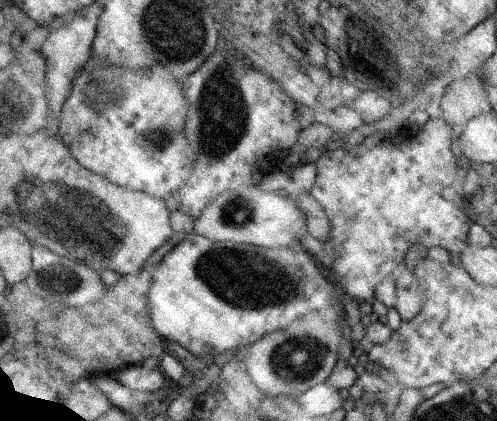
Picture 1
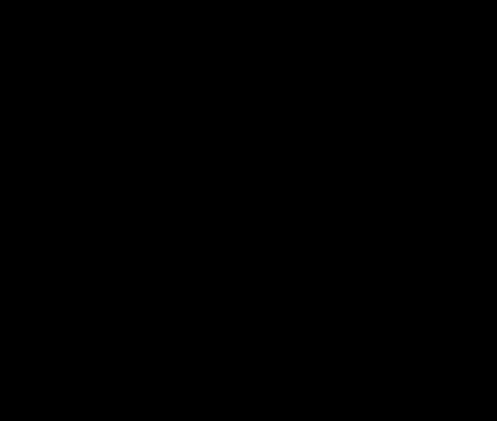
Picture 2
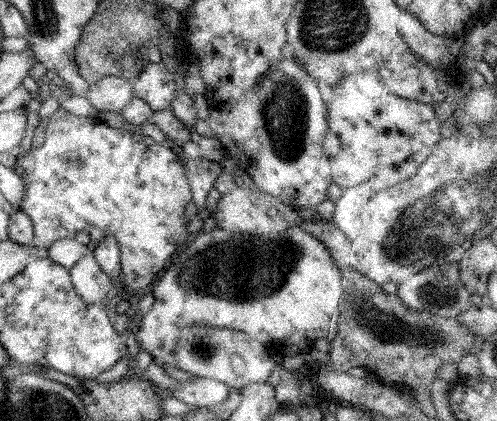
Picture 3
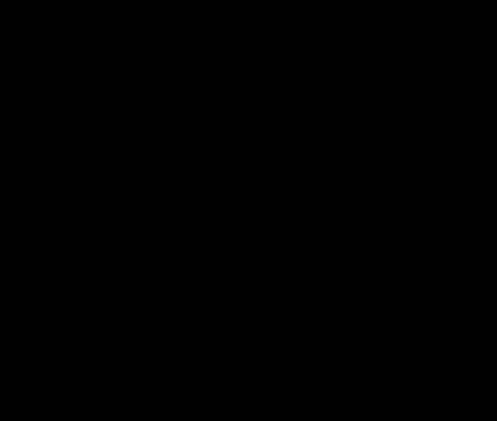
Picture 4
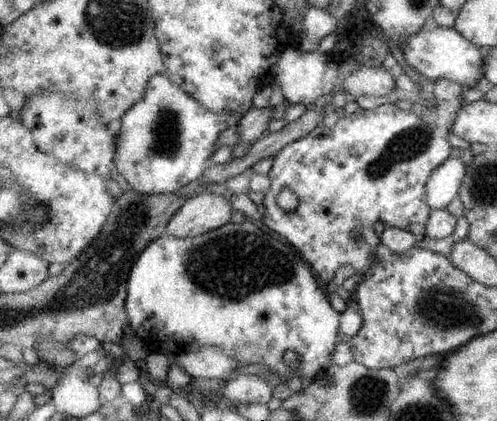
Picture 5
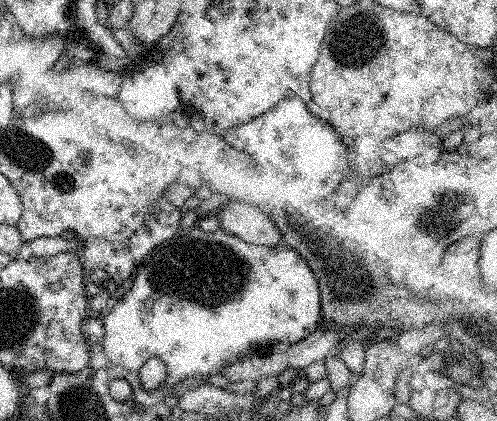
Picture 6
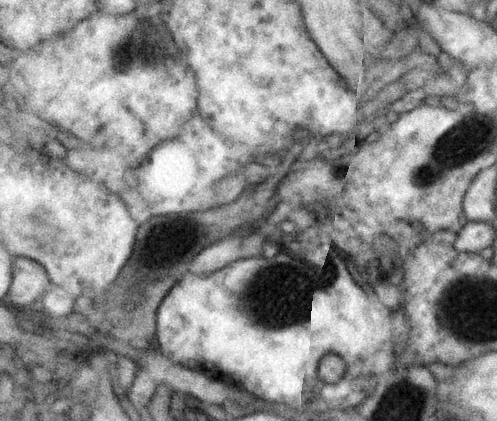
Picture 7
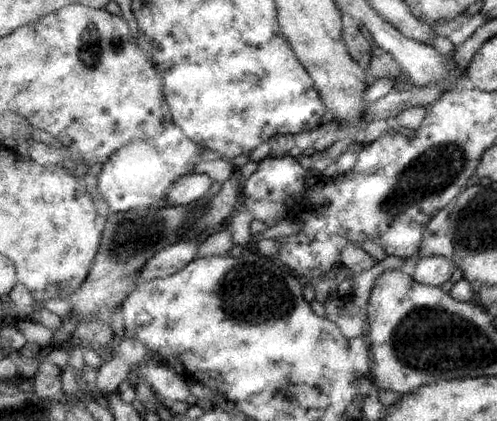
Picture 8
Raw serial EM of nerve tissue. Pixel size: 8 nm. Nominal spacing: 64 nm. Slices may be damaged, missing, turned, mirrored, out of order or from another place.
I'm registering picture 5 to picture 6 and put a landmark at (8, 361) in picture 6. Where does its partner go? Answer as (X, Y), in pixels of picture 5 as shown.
(439, 349)

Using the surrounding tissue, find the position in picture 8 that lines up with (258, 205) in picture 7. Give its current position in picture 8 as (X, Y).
(226, 203)

